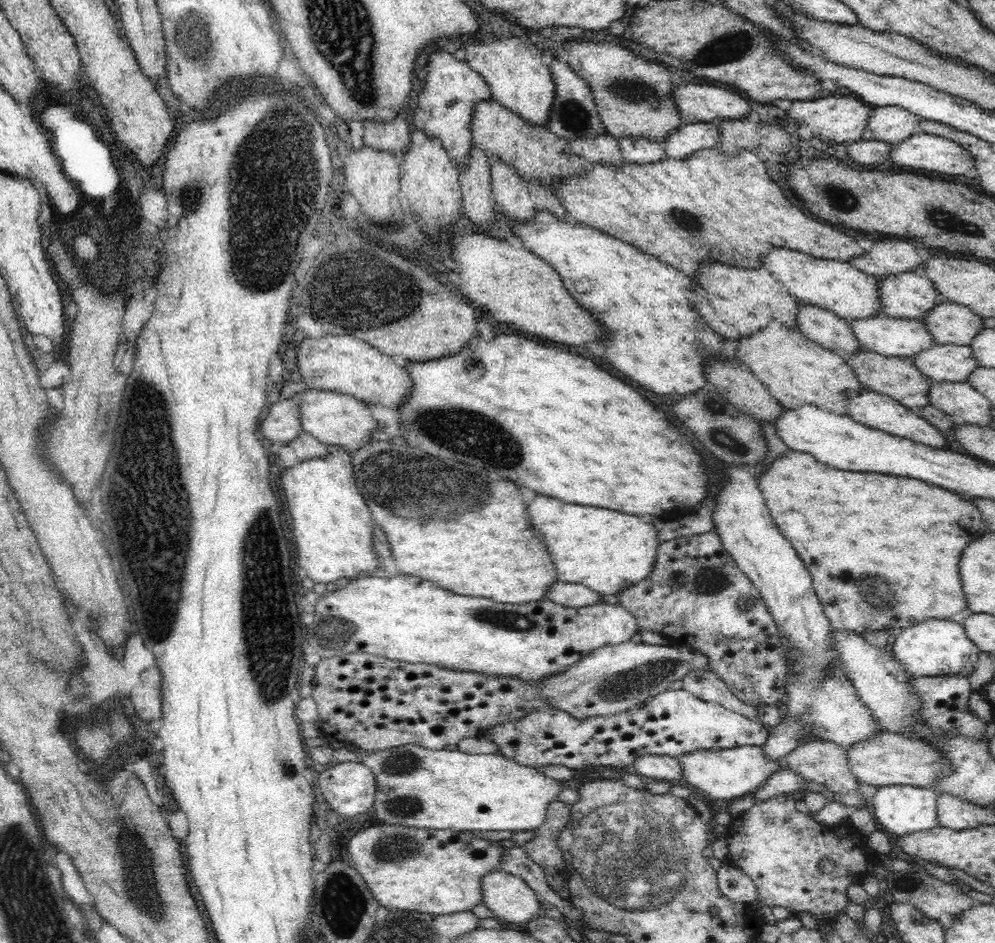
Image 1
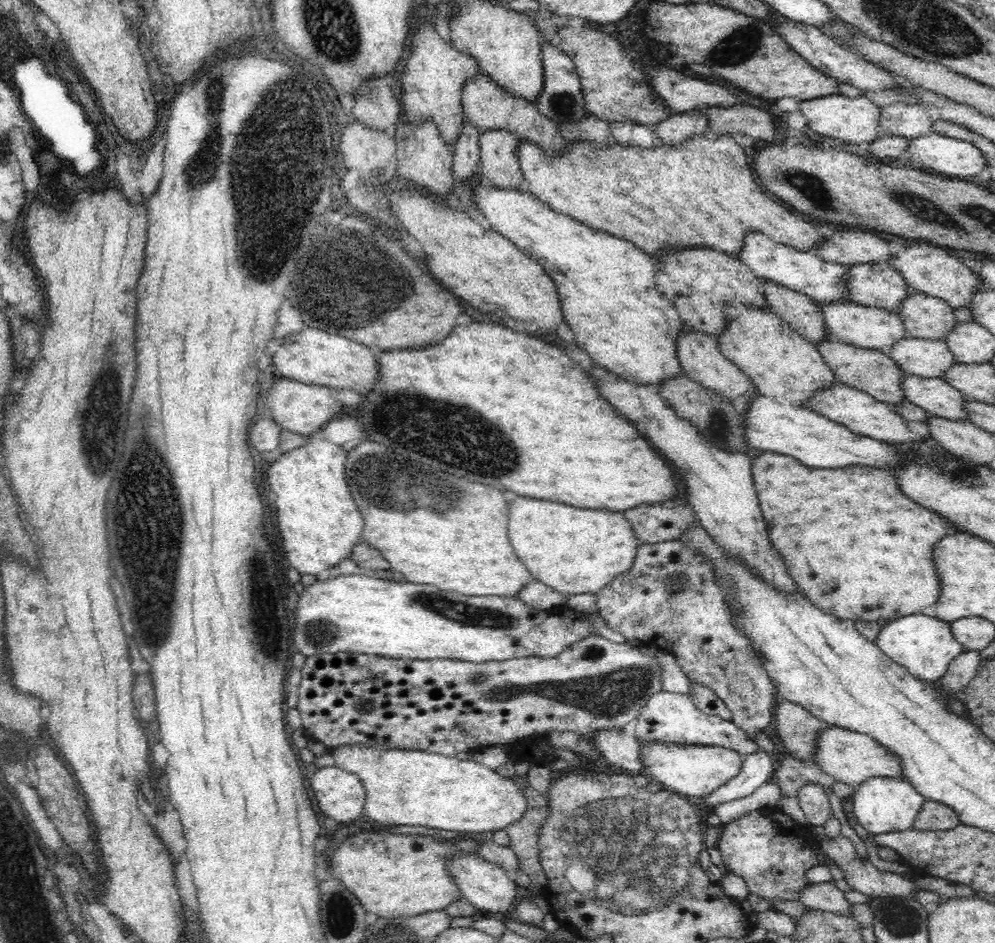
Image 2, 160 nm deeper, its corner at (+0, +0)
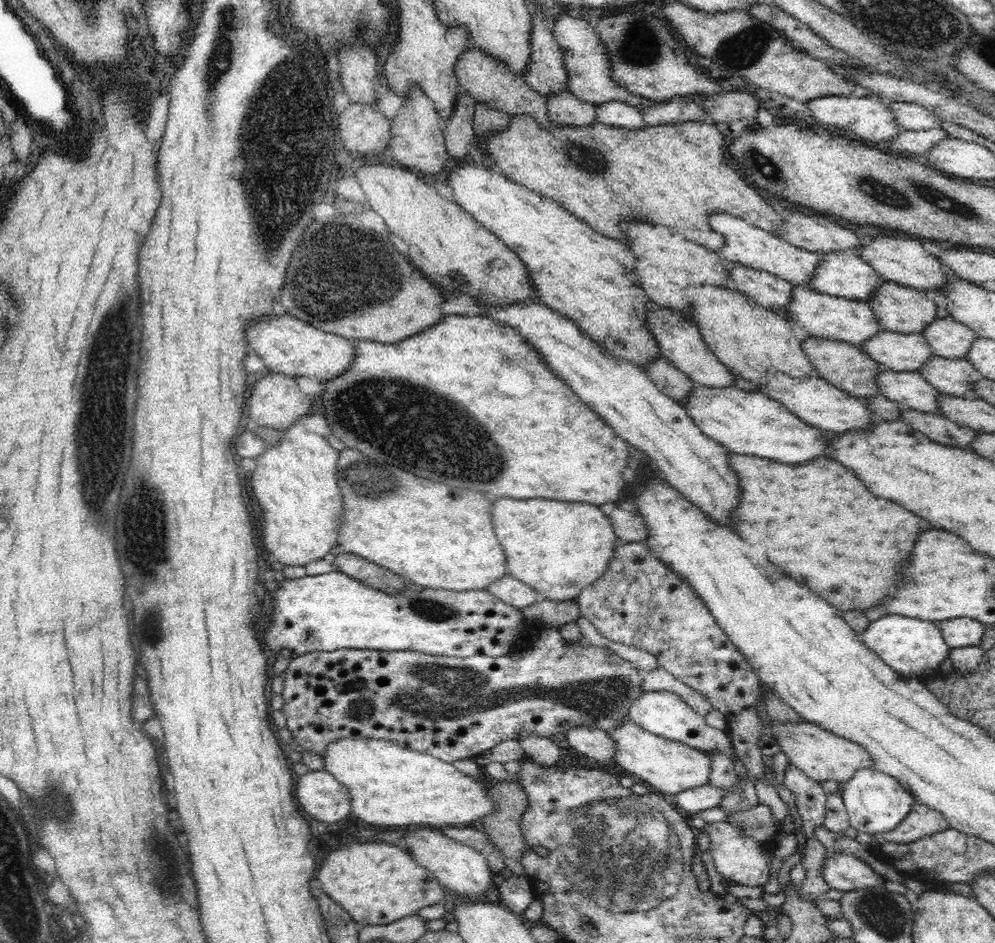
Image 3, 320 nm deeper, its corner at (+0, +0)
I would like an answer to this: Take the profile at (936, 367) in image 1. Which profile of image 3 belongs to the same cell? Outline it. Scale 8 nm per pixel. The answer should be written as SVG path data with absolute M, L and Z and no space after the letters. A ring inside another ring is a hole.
M882 331L858 347L883 368L898 372L917 371L934 355L922 334Z

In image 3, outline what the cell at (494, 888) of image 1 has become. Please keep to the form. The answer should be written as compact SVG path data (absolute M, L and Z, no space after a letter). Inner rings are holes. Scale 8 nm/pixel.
M432 827L418 828L404 836L403 847L413 856L413 859L428 872L432 873L442 885L448 887L465 898L480 898L488 888L496 887L493 882L492 870L488 865L486 853L474 850L470 846L444 835L442 831Z

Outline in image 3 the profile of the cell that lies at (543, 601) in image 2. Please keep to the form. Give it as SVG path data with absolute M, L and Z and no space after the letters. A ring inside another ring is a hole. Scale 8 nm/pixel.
M512 576L492 581L485 590L516 609L529 607L542 600L540 593Z

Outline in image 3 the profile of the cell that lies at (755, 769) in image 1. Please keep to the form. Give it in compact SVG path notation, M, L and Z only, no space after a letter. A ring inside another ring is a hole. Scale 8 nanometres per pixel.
M630 718L612 729L609 737L616 744L614 764L632 774L632 778L643 780L643 784L653 792L671 796L690 788L708 785L712 772L711 752L698 751L679 742L647 733Z

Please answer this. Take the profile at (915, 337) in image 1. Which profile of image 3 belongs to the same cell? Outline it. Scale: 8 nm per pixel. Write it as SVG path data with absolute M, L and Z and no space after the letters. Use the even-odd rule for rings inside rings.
M792 286L791 290L790 306L786 309L787 318L802 326L810 337L827 338L858 346L884 331L870 305L864 301L829 296L800 286Z

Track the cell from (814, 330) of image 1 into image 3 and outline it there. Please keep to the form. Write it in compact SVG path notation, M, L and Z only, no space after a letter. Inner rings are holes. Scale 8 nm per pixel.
M727 262L725 266L728 268L728 277L732 279L735 290L747 295L759 306L772 309L789 320L786 309L790 306L792 294L790 282L740 263Z

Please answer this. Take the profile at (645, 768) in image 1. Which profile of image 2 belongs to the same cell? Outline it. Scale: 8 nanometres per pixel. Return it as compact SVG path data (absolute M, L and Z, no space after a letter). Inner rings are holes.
M601 729L593 732L596 749L602 758L610 764L632 772L633 776L645 775L646 769L642 765L640 744L632 734L626 734L624 729Z

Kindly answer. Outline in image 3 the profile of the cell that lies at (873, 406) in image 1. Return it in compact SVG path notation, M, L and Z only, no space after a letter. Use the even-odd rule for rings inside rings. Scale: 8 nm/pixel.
M770 369L766 373L766 382L758 385L759 391L768 396L768 399L780 403L784 409L788 409L799 420L830 433L845 433L855 431L871 425L874 414L866 409L861 398L850 396L843 390L828 384L826 380L816 374L801 379Z

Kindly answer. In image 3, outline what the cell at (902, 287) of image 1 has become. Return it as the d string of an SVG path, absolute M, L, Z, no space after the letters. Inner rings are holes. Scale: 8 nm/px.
M852 249L818 253L818 268L814 271L814 278L810 280L810 289L838 298L865 301L884 280L874 268L864 262Z

